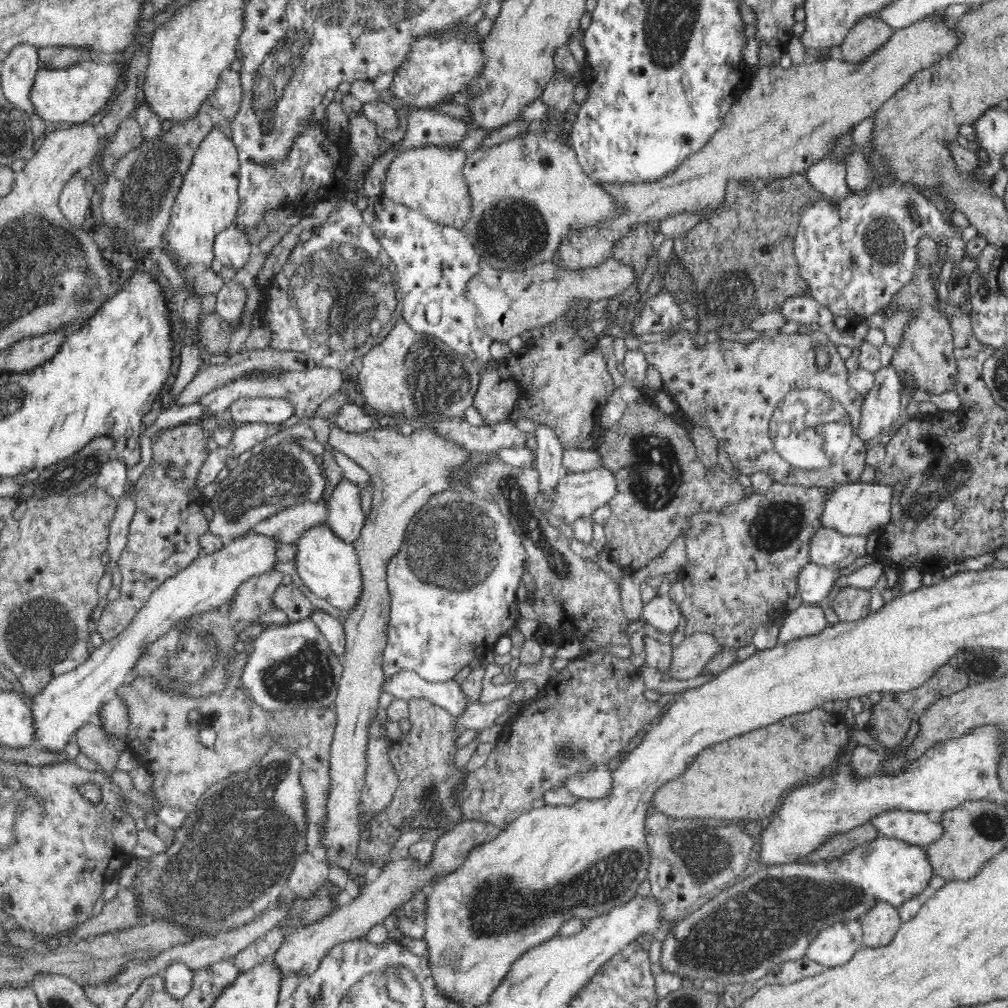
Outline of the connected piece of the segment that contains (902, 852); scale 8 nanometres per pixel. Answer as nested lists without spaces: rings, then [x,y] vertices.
[[[878,836],[874,840],[868,841],[863,845],[852,847],[848,852],[844,853],[837,859],[830,859],[829,861],[821,860],[817,863],[814,863],[814,861],[811,863],[800,861],[790,864],[781,864],[780,866],[767,865],[766,870],[758,870],[758,872],[754,872],[752,876],[744,878],[744,880],[738,882],[738,884],[730,883],[726,886],[726,890],[722,890],[718,896],[714,896],[712,900],[704,900],[702,903],[698,904],[690,914],[669,927],[662,935],[663,945],[660,957],[662,970],[664,972],[678,974],[685,981],[696,978],[702,980],[714,979],[716,981],[721,981],[726,985],[735,984],[734,976],[738,976],[736,980],[740,982],[740,974],[750,974],[751,970],[755,970],[758,976],[762,976],[764,972],[767,973],[768,970],[772,969],[772,966],[777,966],[780,962],[801,959],[802,956],[806,954],[806,948],[810,946],[810,942],[816,938],[817,933],[823,928],[828,928],[829,926],[832,926],[832,924],[848,919],[858,919],[863,914],[866,914],[871,908],[874,908],[876,903],[880,901],[886,901],[890,903],[890,905],[899,909],[903,905],[903,902],[906,902],[909,898],[918,896],[926,887],[928,887],[928,882],[930,882],[930,877],[932,875],[933,871],[931,870],[929,860],[927,860],[925,848],[908,844],[907,842],[896,838],[882,836]]]

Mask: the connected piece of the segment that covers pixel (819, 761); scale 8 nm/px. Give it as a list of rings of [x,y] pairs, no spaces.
[[[818,706],[803,713],[786,715],[778,719],[775,723],[766,725],[758,730],[730,737],[730,740],[712,744],[710,748],[702,750],[694,760],[690,760],[687,767],[678,776],[666,780],[666,782],[654,792],[654,796],[651,798],[652,804],[654,804],[654,810],[660,811],[668,816],[674,816],[675,819],[681,819],[682,817],[698,817],[699,819],[718,819],[721,822],[724,819],[727,821],[738,821],[740,818],[744,818],[744,816],[748,816],[748,818],[768,818],[768,816],[774,812],[774,808],[778,808],[778,804],[780,804],[780,800],[782,800],[782,796],[784,796],[786,790],[794,788],[794,785],[802,784],[810,777],[820,775],[821,772],[839,756],[839,751],[847,746],[848,740],[849,733],[846,724],[844,724],[844,722],[836,722],[836,716],[832,716],[831,710],[828,707]]]

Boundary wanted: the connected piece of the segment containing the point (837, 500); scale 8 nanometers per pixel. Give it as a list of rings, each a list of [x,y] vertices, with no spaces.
[[[877,481],[837,485],[825,502],[819,516],[819,524],[823,528],[831,528],[844,536],[866,538],[876,530],[881,531],[885,524],[890,523],[890,510],[892,510],[890,502],[892,502],[892,486],[890,485],[880,485]]]

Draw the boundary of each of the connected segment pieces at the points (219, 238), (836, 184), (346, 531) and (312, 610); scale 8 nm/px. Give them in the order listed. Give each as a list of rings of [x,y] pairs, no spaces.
[[[233,224],[219,232],[213,242],[213,255],[226,267],[234,267],[237,271],[242,269],[250,258],[249,246],[243,238],[243,232],[234,228]]]
[[[834,160],[818,162],[802,173],[812,185],[812,189],[820,195],[850,196],[852,194],[846,182],[846,168],[840,162]]]
[[[343,477],[326,500],[327,522],[330,524],[330,529],[334,530],[334,533],[346,543],[353,544],[364,524],[360,491],[356,483]]]
[[[292,582],[289,584],[280,583],[274,591],[271,600],[274,602],[273,609],[282,610],[286,613],[288,620],[291,623],[296,623],[305,619],[310,619],[311,615],[314,615],[319,610],[308,598],[299,590],[298,587]]]

